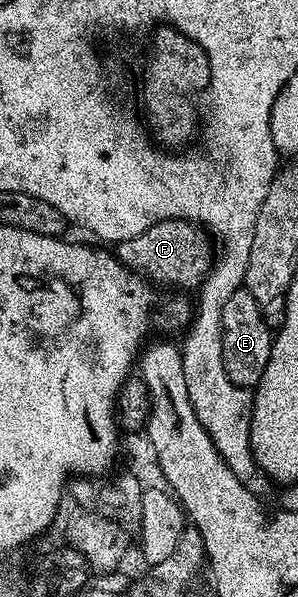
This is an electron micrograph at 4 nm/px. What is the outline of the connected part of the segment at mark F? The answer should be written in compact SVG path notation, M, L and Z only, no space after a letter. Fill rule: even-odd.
M163 220L154 222L150 230L142 230L138 238L119 241L114 256L129 272L143 276L145 281L156 286L176 284L179 280L200 282L208 275L210 267L207 239L209 237L190 220Z

